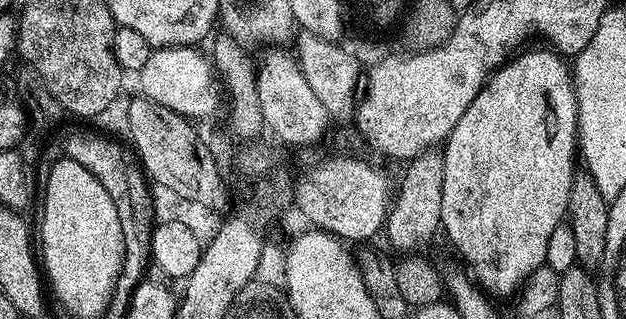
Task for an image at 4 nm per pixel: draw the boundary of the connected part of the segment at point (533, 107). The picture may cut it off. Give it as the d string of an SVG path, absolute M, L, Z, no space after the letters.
M544 48L521 51L501 64L484 83L484 89L474 102L470 102L466 114L458 118L458 126L454 126L442 148L444 177L440 226L449 242L460 248L465 262L476 271L489 293L515 293L532 271L545 265L550 234L565 223L572 182L578 175L574 76L565 57Z

